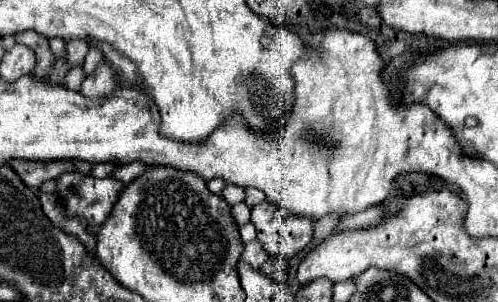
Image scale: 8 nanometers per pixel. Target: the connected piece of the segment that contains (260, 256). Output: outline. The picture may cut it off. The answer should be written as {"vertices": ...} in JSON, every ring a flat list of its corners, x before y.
{"vertices":[[250,241,250,243,246,243,246,249,244,249,244,253,242,253,242,261,244,263,248,263,252,269,260,269,260,265,266,261,266,251,262,249,262,245,258,243,258,241]]}

